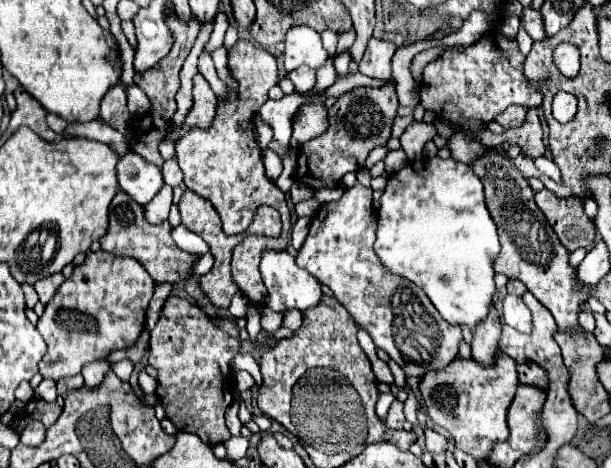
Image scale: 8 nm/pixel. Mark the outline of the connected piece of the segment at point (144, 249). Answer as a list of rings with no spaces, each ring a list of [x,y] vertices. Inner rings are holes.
[[[117,192],[115,198],[111,200],[109,206],[109,228],[107,234],[101,236],[101,248],[105,252],[111,252],[115,256],[131,256],[137,258],[145,270],[153,276],[153,280],[157,284],[161,282],[169,282],[169,284],[177,284],[177,282],[185,282],[193,276],[193,266],[197,264],[197,254],[185,252],[181,250],[173,236],[171,236],[171,224],[165,220],[161,224],[151,224],[145,218],[145,208],[137,202],[133,202],[133,198],[129,198],[125,192]]]

